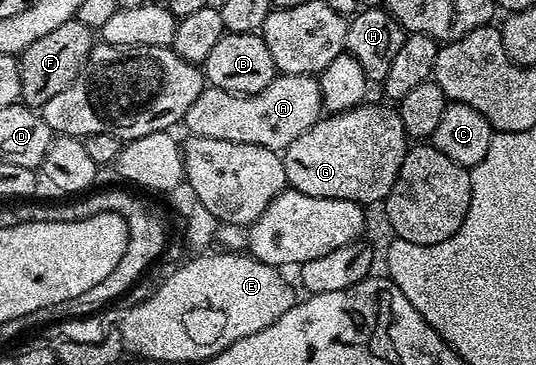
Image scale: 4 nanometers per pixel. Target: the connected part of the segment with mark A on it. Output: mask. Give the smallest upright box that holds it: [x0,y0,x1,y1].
[182,74,324,150]

